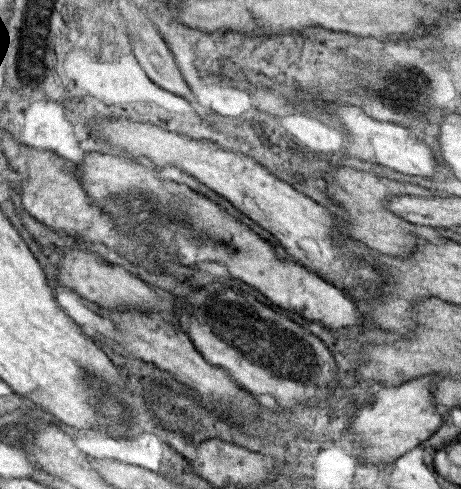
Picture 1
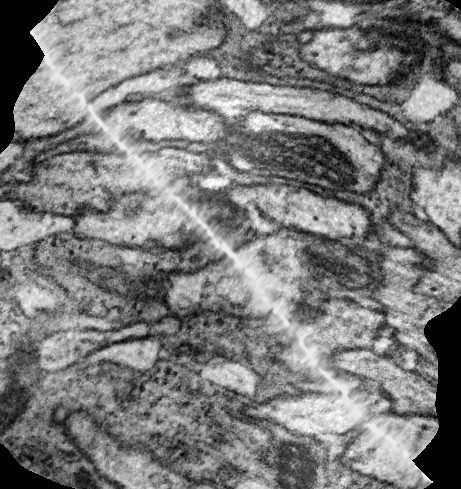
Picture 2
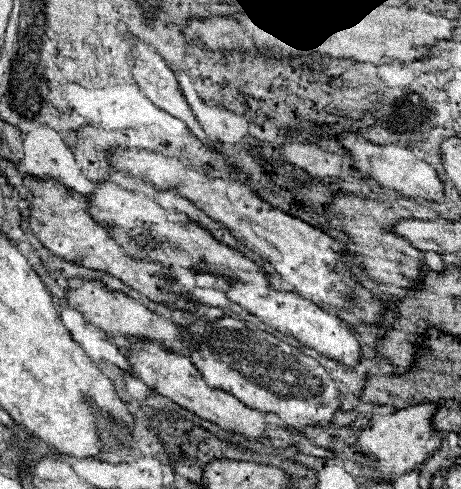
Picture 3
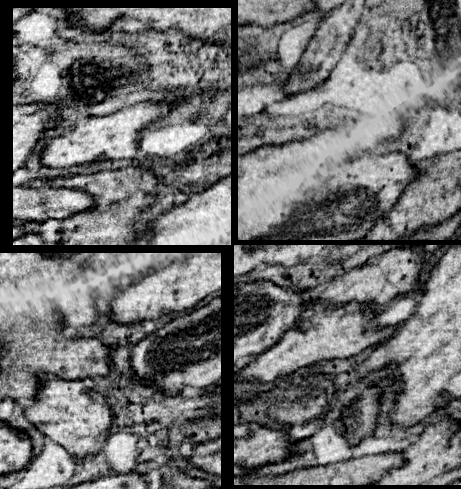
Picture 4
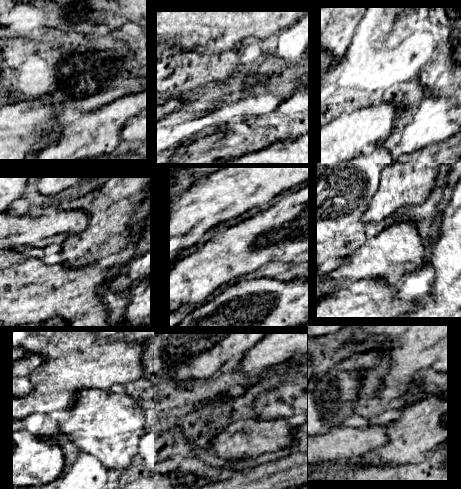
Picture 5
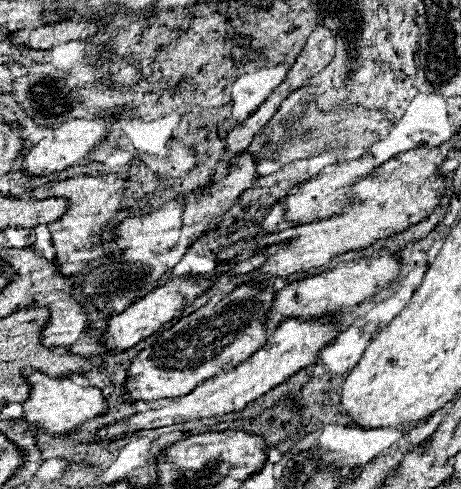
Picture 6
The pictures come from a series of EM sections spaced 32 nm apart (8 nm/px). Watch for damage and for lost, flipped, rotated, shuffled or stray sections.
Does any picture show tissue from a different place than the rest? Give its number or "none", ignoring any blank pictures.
none

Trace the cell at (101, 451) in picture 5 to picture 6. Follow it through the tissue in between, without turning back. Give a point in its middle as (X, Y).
(62, 408)

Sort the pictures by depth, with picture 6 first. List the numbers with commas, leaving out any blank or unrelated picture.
6, 2, 3, 1, 4, 5

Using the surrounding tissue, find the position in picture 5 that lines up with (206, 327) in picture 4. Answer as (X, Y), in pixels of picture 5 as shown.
(220, 317)

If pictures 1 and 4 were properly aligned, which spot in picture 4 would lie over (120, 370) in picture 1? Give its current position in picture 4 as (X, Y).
(356, 370)

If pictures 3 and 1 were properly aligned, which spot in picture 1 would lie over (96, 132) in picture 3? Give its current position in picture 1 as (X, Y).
(97, 106)

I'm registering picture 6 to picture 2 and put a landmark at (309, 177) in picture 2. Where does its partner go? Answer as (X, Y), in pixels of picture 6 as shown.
(181, 326)

